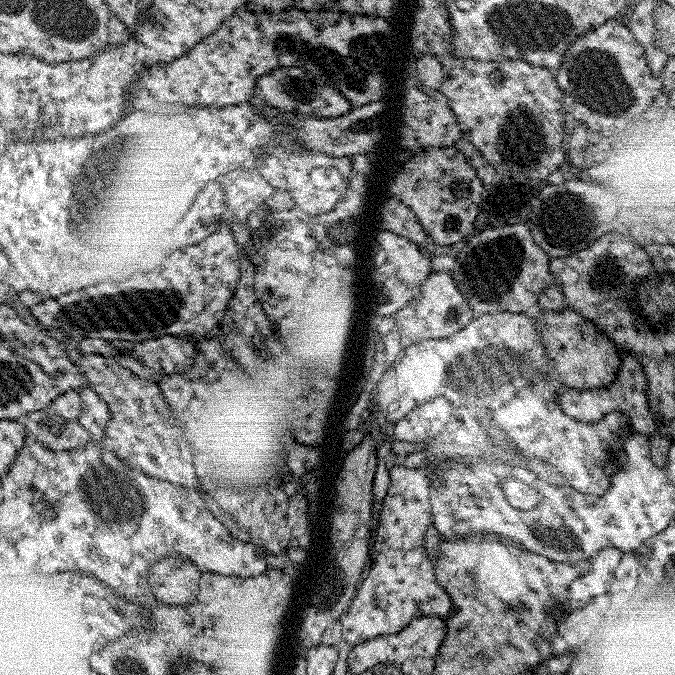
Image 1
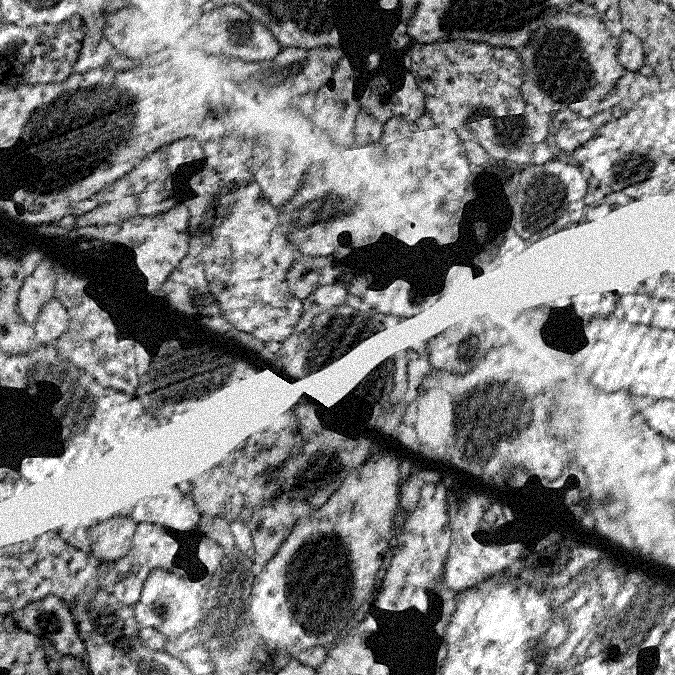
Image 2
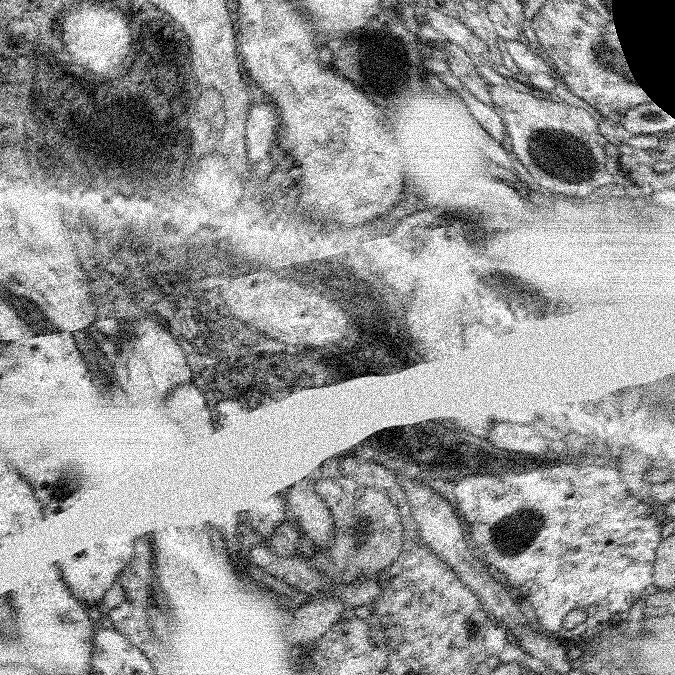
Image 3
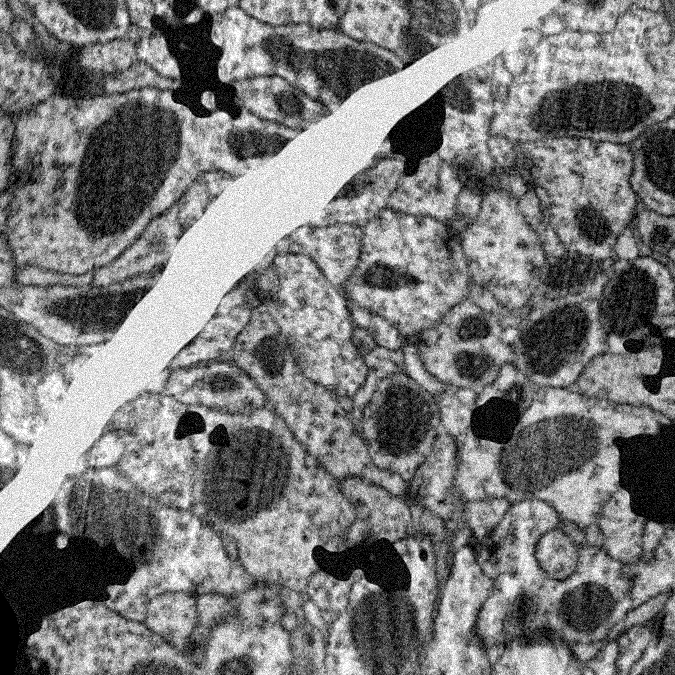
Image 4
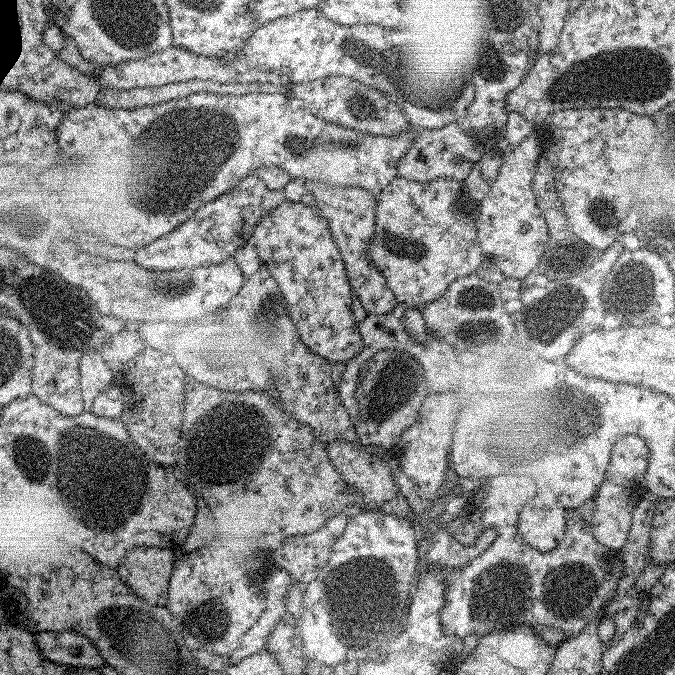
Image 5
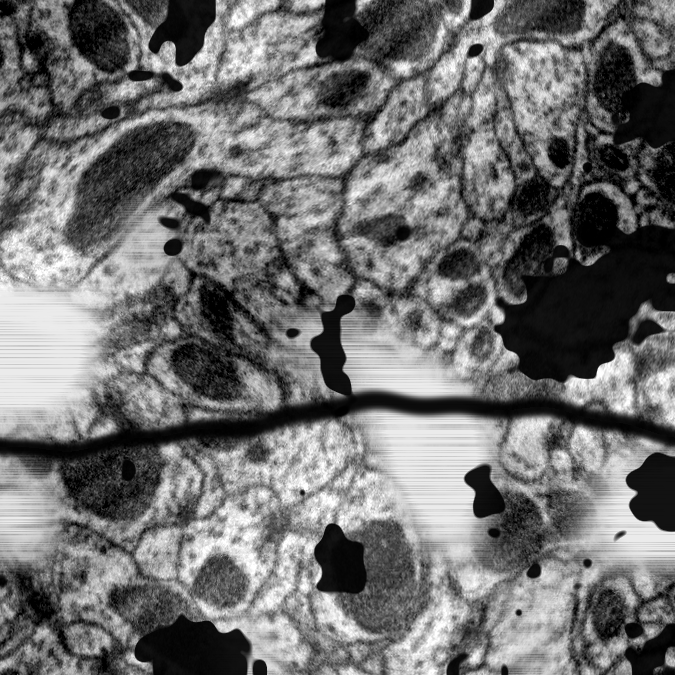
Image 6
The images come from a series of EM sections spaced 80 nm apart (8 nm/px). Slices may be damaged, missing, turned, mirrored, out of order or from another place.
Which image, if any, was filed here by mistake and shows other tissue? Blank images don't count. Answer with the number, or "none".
3

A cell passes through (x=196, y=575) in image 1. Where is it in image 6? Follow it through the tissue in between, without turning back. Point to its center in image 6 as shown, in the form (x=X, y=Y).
(x=158, y=552)

